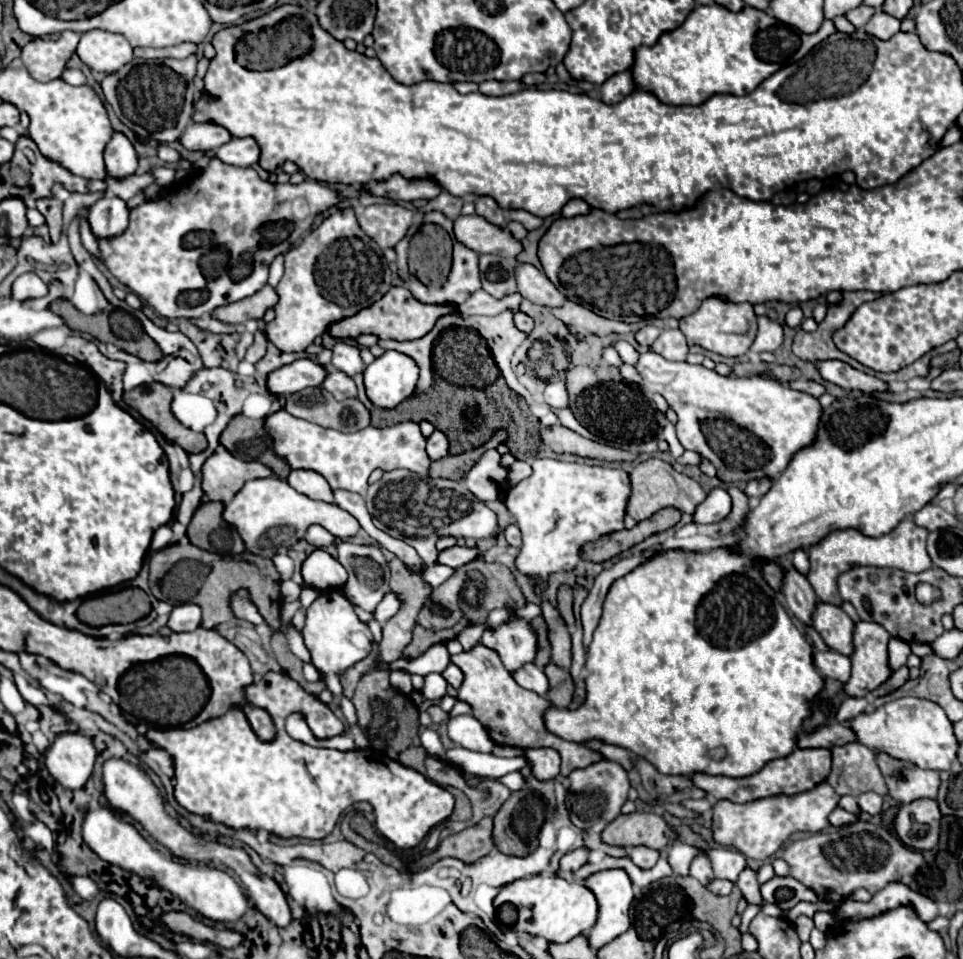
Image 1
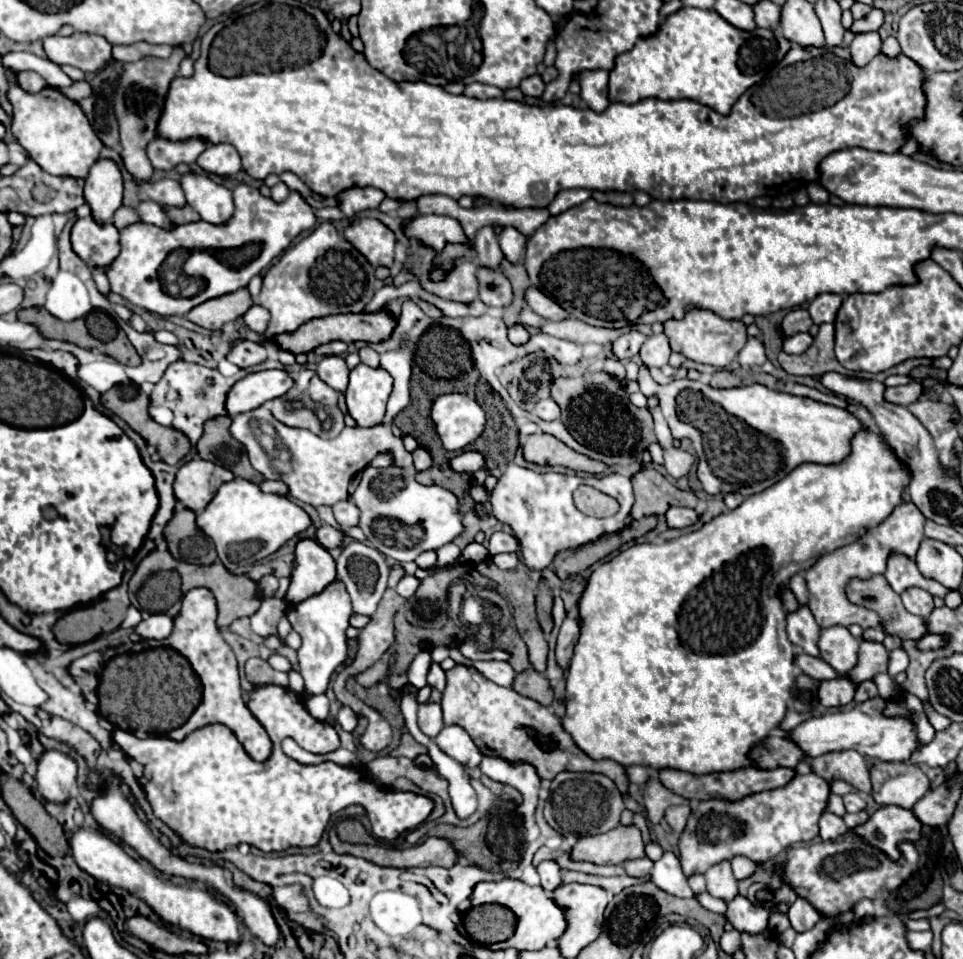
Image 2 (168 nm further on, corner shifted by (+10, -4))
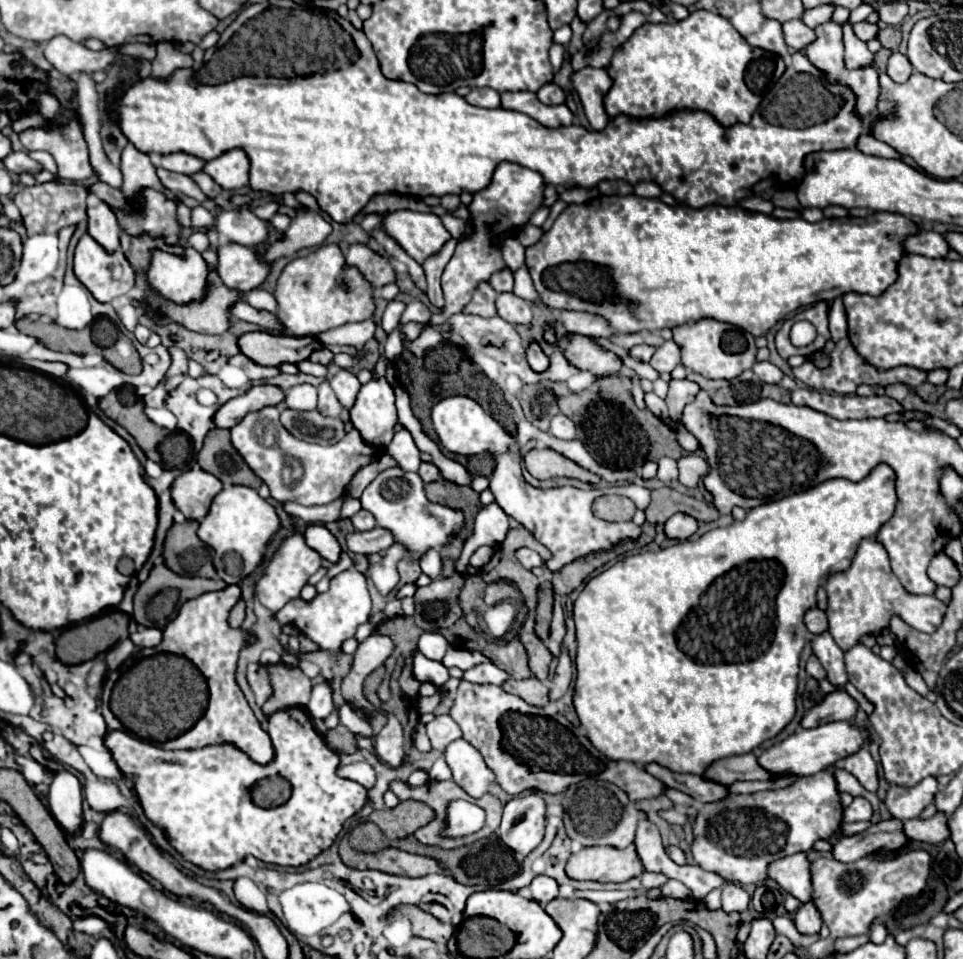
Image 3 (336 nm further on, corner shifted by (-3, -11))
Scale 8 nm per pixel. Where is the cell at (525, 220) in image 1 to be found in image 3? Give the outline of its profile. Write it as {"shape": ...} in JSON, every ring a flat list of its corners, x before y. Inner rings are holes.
{"shape":[[519,268,515,274,515,288,513,288,513,294,517,294,519,298,525,298,527,302,537,302,537,290,533,288,533,282,531,282,531,276,527,272,527,268]]}

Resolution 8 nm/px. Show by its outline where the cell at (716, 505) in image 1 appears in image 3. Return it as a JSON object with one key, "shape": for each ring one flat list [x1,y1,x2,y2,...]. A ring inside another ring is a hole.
{"shape":[[673,514,667,522,665,522,665,536,667,538,675,538,675,540,687,540,691,534,695,534,697,530,697,520,687,516,687,514]]}

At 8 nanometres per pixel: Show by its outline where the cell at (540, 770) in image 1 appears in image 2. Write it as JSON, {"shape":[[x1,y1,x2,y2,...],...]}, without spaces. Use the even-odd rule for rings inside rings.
{"shape":[[484,757,480,763,480,771,490,779,516,787,522,793,524,801,518,807,518,813,522,817,530,817,534,813,540,789,540,775,536,767,532,767,530,763,512,763,500,757]]}

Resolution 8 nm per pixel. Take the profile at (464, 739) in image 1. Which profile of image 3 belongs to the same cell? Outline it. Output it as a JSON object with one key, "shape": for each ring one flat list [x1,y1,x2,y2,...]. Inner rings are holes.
{"shape":[[455,740,445,750,445,762,451,768,451,780,471,798,481,798,495,782,495,774,467,740]]}

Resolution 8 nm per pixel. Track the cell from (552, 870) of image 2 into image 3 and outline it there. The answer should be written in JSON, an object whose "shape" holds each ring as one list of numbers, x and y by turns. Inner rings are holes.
{"shape":[[537,876,533,878,533,882,529,884,529,890,531,890,531,898,535,902,539,902,539,906,545,906,549,904,553,898,557,898,557,892,559,892,559,886,553,878,549,876]]}

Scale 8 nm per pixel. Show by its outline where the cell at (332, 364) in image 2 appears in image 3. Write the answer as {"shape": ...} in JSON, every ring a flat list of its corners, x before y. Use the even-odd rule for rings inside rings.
{"shape":[[339,370,339,372,331,378,329,384,331,384,331,388,335,390,335,394,337,394,337,398,339,398,339,402,341,402,343,408,351,408,351,406,355,404,355,398,357,398,357,394,359,394,361,384,359,384,359,380,357,380,357,376,355,376,353,372,349,372,349,370]]}

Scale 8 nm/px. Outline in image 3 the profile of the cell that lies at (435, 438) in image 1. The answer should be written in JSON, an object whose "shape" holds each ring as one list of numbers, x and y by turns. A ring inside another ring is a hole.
{"shape":[[421,462,417,474,423,478,423,482,435,482,441,476,439,470,437,470,437,466,435,464,427,464,427,462]]}

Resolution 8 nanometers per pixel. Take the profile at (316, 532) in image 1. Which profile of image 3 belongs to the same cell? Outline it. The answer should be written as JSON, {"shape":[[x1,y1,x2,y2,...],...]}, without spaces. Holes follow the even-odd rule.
{"shape":[[379,526,373,530,367,530,367,532,353,532,347,536,347,550,357,552,357,554,381,552,393,544,395,544,393,534,385,528,379,528]]}

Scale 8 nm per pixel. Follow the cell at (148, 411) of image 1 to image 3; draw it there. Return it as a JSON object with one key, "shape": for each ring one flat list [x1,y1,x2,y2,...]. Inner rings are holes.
{"shape":[[109,392,107,396,99,398,99,408,103,414,117,424,121,424,135,440,137,446,145,452,145,456,153,462,161,462,161,454,157,452,159,440,165,436,165,430,155,426,143,412,143,402,135,400,133,404,119,402,117,392]]}

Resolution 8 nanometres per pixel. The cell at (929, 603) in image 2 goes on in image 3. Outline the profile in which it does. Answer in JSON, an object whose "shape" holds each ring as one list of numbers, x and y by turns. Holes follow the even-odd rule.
{"shape":[[873,538,859,544,851,568,841,574,833,574,825,584,825,590,829,596,829,634,841,650,855,646,863,634,881,634,881,630,889,628,889,620,893,616,899,616,915,630,935,632,947,610,947,604,935,596,909,594,893,574,885,548]]}

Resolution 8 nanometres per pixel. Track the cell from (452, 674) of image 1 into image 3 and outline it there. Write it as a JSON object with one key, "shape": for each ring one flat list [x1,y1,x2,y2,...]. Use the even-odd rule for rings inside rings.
{"shape":[[419,650,413,652,413,678,419,682,429,682,433,686,443,686,449,680,449,672,441,662,429,660]]}

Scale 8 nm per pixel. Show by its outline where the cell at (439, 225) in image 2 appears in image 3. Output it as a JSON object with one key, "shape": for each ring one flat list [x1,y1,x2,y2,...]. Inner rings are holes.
{"shape":[[411,210,387,212,381,228,419,264,423,264,451,238,439,216]]}

